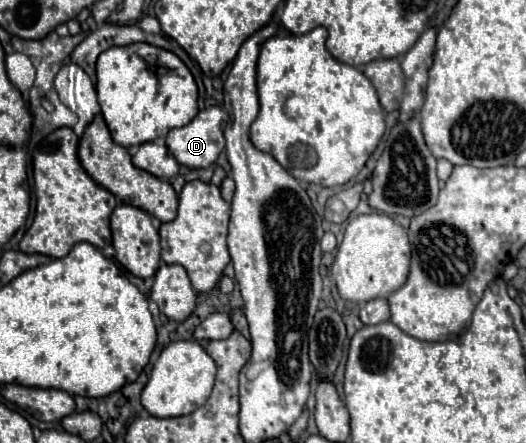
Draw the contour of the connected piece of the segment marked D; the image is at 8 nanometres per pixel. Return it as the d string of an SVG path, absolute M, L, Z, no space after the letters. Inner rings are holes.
M212 106L182 126L172 128L166 136L166 146L174 158L190 169L208 168L216 162L218 154L224 150L224 128L226 128L226 110Z

